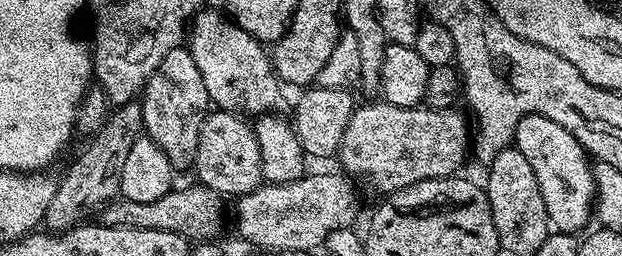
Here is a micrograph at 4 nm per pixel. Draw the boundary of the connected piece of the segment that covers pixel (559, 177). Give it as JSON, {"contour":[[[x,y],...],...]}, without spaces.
{"contour":[[[530,114],[517,124],[513,146],[533,167],[533,176],[537,176],[545,200],[547,221],[556,231],[579,232],[587,221],[592,221],[595,205],[593,166],[583,145],[569,131],[545,116]]]}

